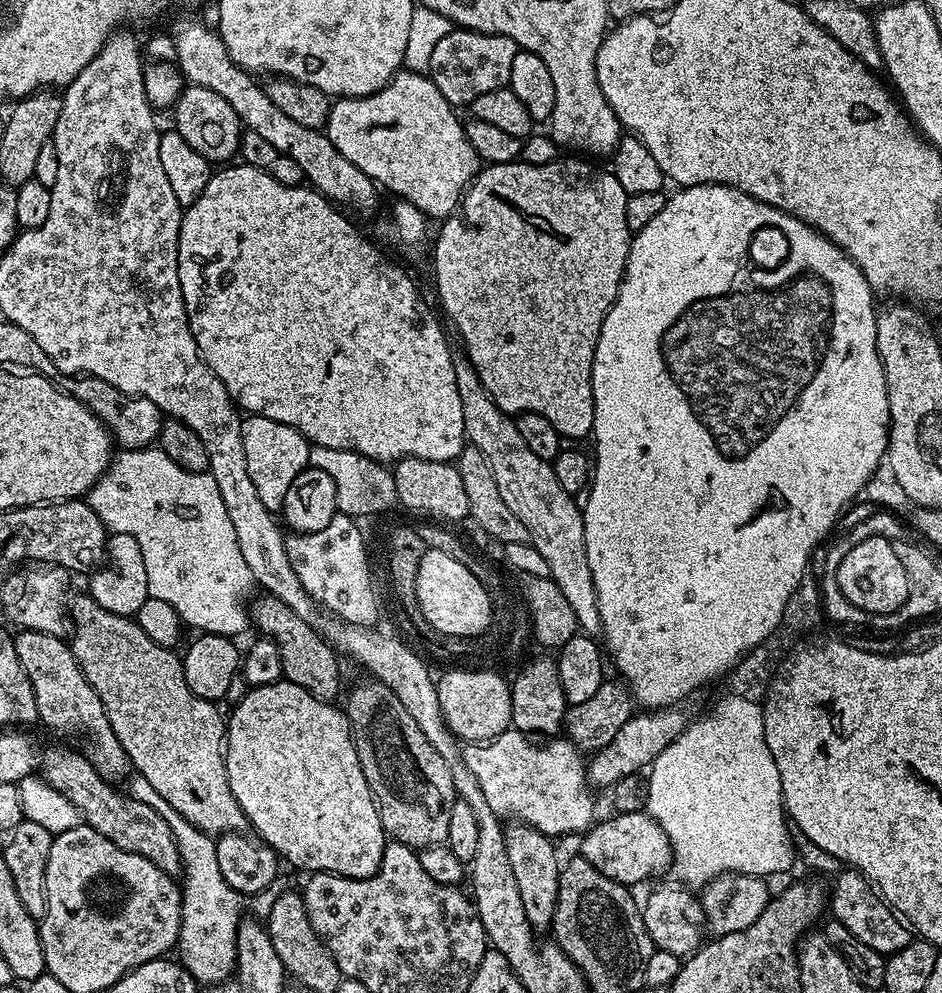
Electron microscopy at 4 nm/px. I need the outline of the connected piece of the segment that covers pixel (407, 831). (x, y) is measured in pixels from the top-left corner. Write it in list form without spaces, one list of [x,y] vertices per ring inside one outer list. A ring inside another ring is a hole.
[[[367,679],[349,694],[346,715],[348,725],[352,728],[352,741],[358,750],[362,774],[366,774],[366,782],[376,800],[376,809],[384,827],[384,835],[389,841],[405,844],[413,850],[447,844],[450,834],[450,810],[458,798],[454,778],[450,774],[450,764],[445,762],[442,754],[438,754],[438,750],[434,750],[426,734],[418,730],[418,722],[410,718],[406,706],[398,702],[396,695],[380,680]]]

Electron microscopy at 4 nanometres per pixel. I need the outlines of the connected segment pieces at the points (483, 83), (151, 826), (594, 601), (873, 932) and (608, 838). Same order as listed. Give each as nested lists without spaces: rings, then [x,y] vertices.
[[[453,30],[450,34],[446,34],[446,38],[442,38],[442,42],[438,42],[434,55],[430,57],[427,75],[446,102],[454,106],[460,104],[470,106],[474,98],[479,98],[481,94],[507,85],[510,66],[514,66],[517,51],[516,43],[505,36]]]
[[[45,747],[38,761],[38,776],[50,786],[54,786],[54,790],[58,790],[58,794],[68,798],[80,811],[81,821],[87,827],[98,830],[98,834],[102,834],[102,838],[110,838],[110,842],[114,842],[114,846],[118,846],[130,854],[142,854],[142,858],[154,862],[154,866],[161,868],[167,876],[176,878],[181,875],[180,851],[174,834],[170,834],[170,826],[166,826],[166,818],[162,818],[162,814],[158,814],[158,810],[150,810],[150,806],[146,806],[146,802],[138,802],[133,800],[131,795],[124,793],[123,796],[122,793],[115,792],[112,789],[115,787],[96,773],[94,766],[88,761],[88,757],[83,751],[70,752],[64,748],[47,749]]]
[[[453,355],[452,365],[454,378],[458,382],[458,398],[462,398],[462,422],[467,443],[471,447],[482,450],[482,454],[486,454],[486,462],[490,462],[490,470],[494,470],[494,482],[498,482],[498,494],[502,494],[506,506],[510,506],[510,510],[518,514],[522,526],[526,526],[530,543],[536,547],[538,554],[542,554],[542,558],[546,558],[548,576],[556,583],[558,590],[562,590],[566,602],[570,602],[579,631],[593,638],[599,637],[601,630],[598,594],[594,590],[594,578],[590,574],[590,562],[586,558],[586,530],[581,505],[572,501],[575,500],[573,493],[562,490],[562,486],[558,486],[558,478],[554,478],[551,463],[538,458],[538,454],[534,454],[530,451],[530,446],[526,446],[522,434],[518,434],[515,419],[492,401],[492,395],[482,386],[467,356]]]
[[[844,870],[833,882],[832,892],[830,888],[830,916],[842,922],[842,926],[846,926],[846,930],[850,930],[858,942],[866,942],[870,950],[891,954],[902,950],[902,946],[914,939],[911,927],[884,903],[883,896],[876,891],[874,885],[855,870]]]
[[[647,811],[621,812],[609,820],[593,823],[587,832],[579,837],[579,855],[583,856],[594,870],[606,874],[614,882],[625,886],[640,884],[647,876],[668,872],[672,863],[672,847],[658,822],[654,822]]]

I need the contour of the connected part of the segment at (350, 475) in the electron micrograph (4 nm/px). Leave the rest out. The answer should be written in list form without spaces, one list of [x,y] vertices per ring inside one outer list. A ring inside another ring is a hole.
[[[313,447],[308,453],[308,462],[311,467],[326,470],[326,474],[334,478],[337,513],[361,518],[360,516],[376,516],[379,512],[388,512],[392,507],[397,507],[392,468],[381,461],[360,456],[352,450]]]

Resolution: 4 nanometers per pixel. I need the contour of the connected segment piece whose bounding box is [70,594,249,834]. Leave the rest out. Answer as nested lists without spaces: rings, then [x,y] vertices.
[[[87,594],[71,597],[70,624],[72,628],[76,627],[76,633],[70,636],[74,658],[86,682],[94,686],[106,718],[118,742],[122,742],[122,750],[126,750],[129,765],[135,771],[137,768],[142,779],[150,782],[150,786],[154,786],[154,790],[158,790],[158,794],[162,794],[162,798],[166,798],[166,802],[170,802],[170,806],[174,806],[174,810],[178,810],[178,814],[198,830],[209,834],[244,832],[249,822],[230,790],[226,774],[225,717],[220,717],[216,709],[219,707],[213,701],[198,698],[198,694],[186,686],[181,657],[171,647],[164,647],[148,638],[135,619],[102,610],[102,606]]]

